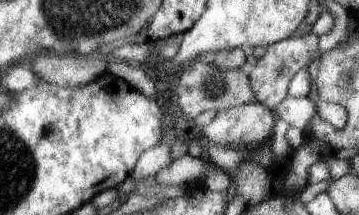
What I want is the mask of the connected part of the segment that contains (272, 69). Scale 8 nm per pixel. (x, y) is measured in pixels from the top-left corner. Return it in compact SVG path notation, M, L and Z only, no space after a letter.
M314 32L301 36L292 34L269 45L266 53L258 58L257 65L247 68L255 101L274 111L275 107L287 96L291 79L303 68L305 59L302 55L312 56L318 48L318 39L319 37Z

